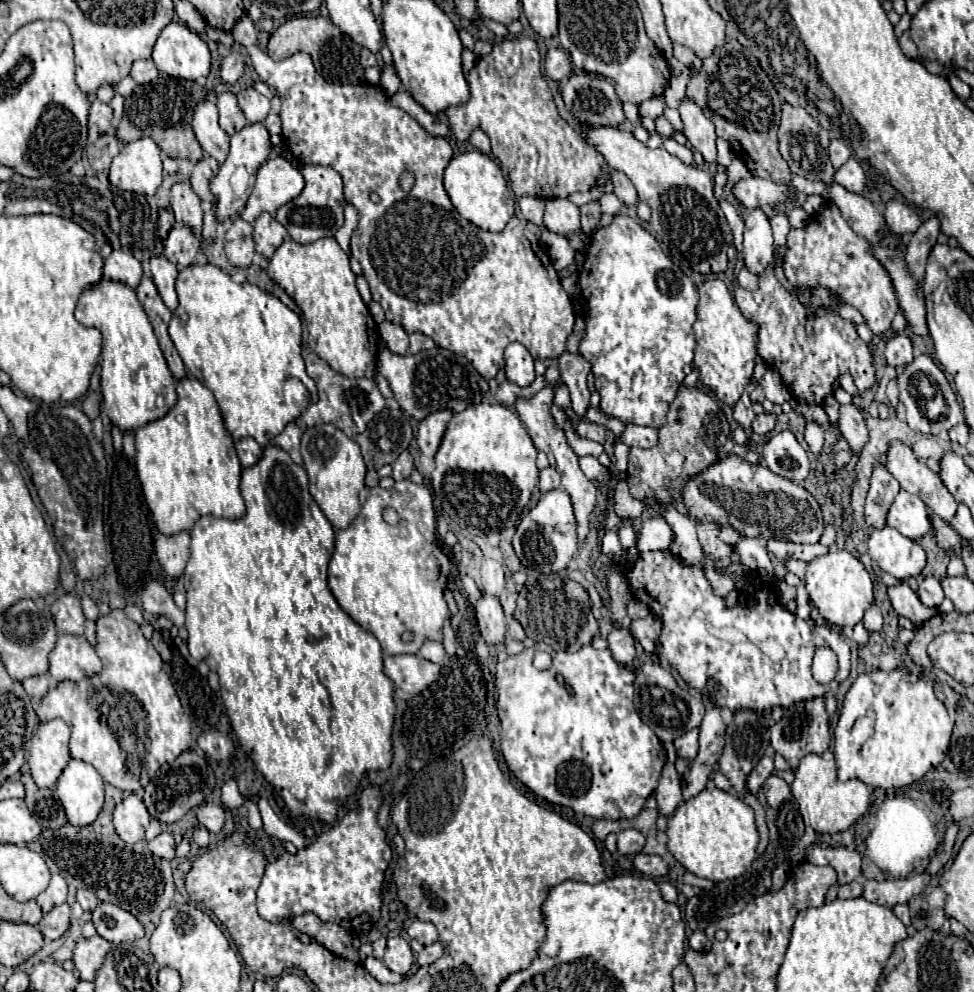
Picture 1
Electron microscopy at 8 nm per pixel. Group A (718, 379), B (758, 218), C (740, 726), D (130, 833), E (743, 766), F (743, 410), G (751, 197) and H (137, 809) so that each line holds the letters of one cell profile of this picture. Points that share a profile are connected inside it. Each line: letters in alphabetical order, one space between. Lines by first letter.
A
B
C E
D H
F
G

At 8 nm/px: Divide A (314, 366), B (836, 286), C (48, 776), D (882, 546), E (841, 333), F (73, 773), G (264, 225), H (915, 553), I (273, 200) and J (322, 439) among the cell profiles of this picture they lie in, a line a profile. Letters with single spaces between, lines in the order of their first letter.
A
B
C
D H
E
F
G
I
J

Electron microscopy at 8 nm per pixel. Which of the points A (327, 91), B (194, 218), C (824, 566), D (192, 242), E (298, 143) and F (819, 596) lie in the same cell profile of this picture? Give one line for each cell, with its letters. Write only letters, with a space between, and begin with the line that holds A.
A E
B
C F
D

